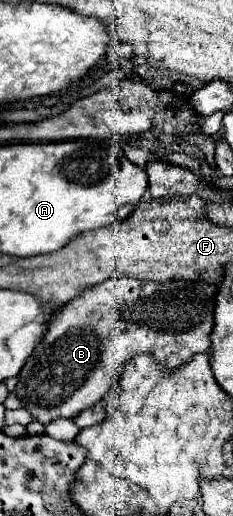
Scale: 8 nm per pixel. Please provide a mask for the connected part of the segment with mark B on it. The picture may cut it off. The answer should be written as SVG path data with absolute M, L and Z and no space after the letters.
M106 279L100 285L92 285L88 289L84 289L78 297L74 297L72 301L68 301L52 319L48 331L46 331L46 339L40 341L40 345L36 345L36 349L32 351L32 355L28 357L26 365L22 367L20 375L18 375L18 385L16 385L16 397L22 401L22 407L30 411L30 415L34 417L34 421L40 421L44 425L48 425L48 421L54 421L56 417L68 417L74 419L80 411L88 409L90 405L94 405L96 401L104 399L104 395L110 391L110 387L118 381L124 365L136 355L136 353L150 353L154 355L154 361L160 363L166 369L178 369L180 365L186 365L196 353L206 353L210 349L210 331L212 331L212 323L214 323L214 297L216 297L216 285L210 283L202 283L202 281L168 281L168 283L156 283L156 281L140 281L140 279Z

